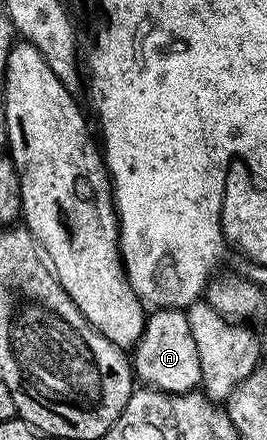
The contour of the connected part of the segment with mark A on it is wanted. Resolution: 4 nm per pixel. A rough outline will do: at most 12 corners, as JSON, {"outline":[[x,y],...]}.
{"outline":[[179,308],[146,315],[133,348],[144,387],[190,394],[197,340]]}

